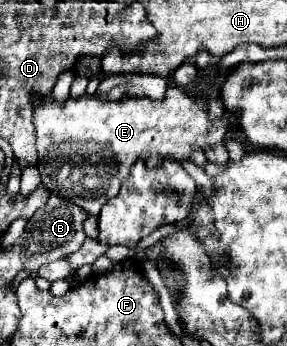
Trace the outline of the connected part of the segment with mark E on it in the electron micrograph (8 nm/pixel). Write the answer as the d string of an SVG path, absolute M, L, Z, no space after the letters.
M168 86L162 102L130 94L124 94L118 102L108 102L100 94L86 92L78 98L68 96L66 102L56 102L52 94L32 94L32 108L42 184L92 216L98 216L100 208L118 196L122 180L140 154L145 154L141 158L149 169L160 167L168 158L184 162L190 158L192 146L220 144L234 124L230 118L210 120L208 104L178 86Z

